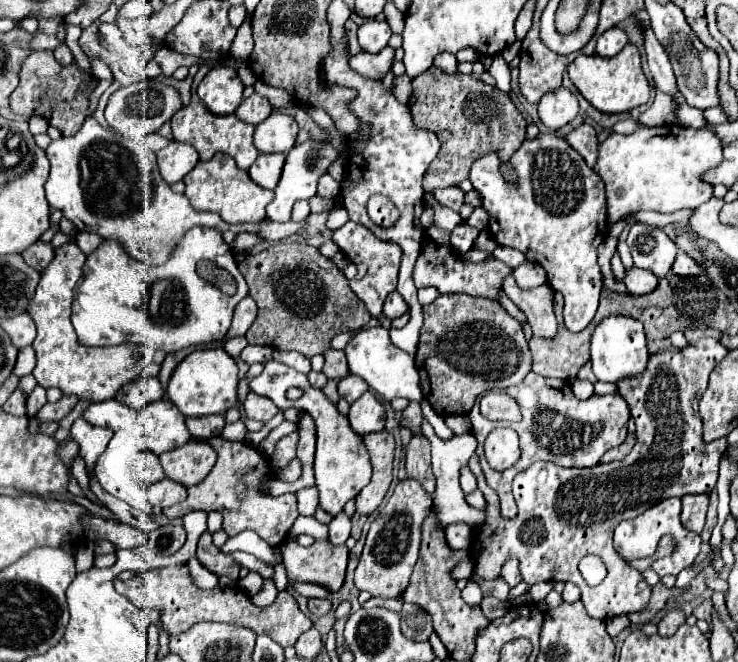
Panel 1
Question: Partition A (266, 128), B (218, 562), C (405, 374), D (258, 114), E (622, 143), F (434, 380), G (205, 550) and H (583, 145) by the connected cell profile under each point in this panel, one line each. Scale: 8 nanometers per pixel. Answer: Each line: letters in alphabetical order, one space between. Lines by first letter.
A
B G
C
D
E
F
H

